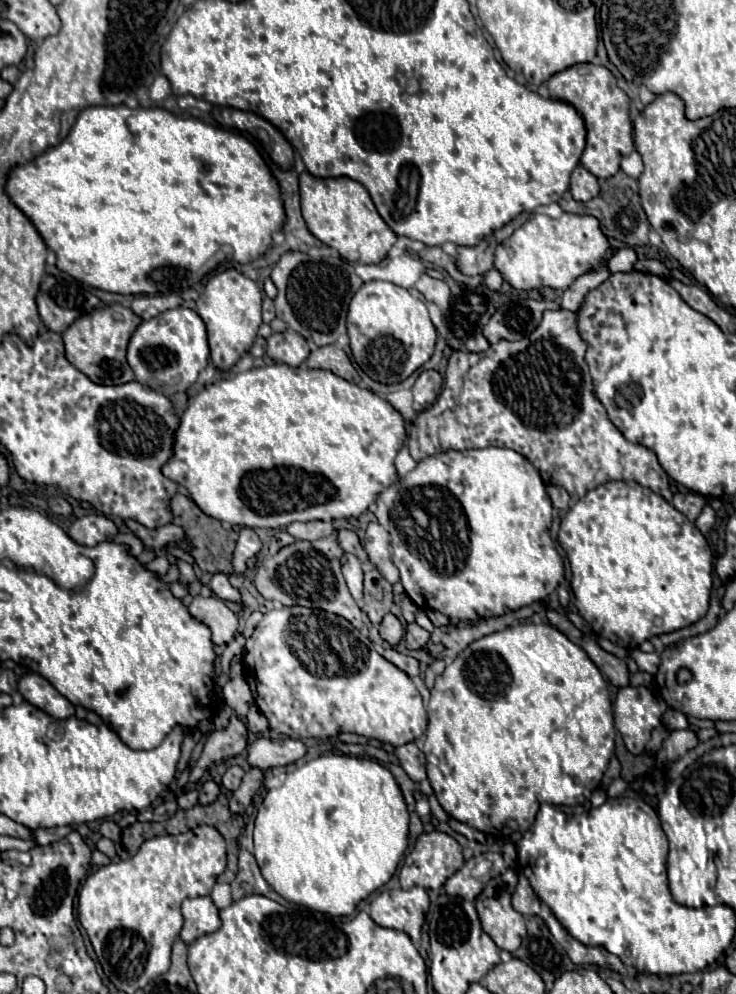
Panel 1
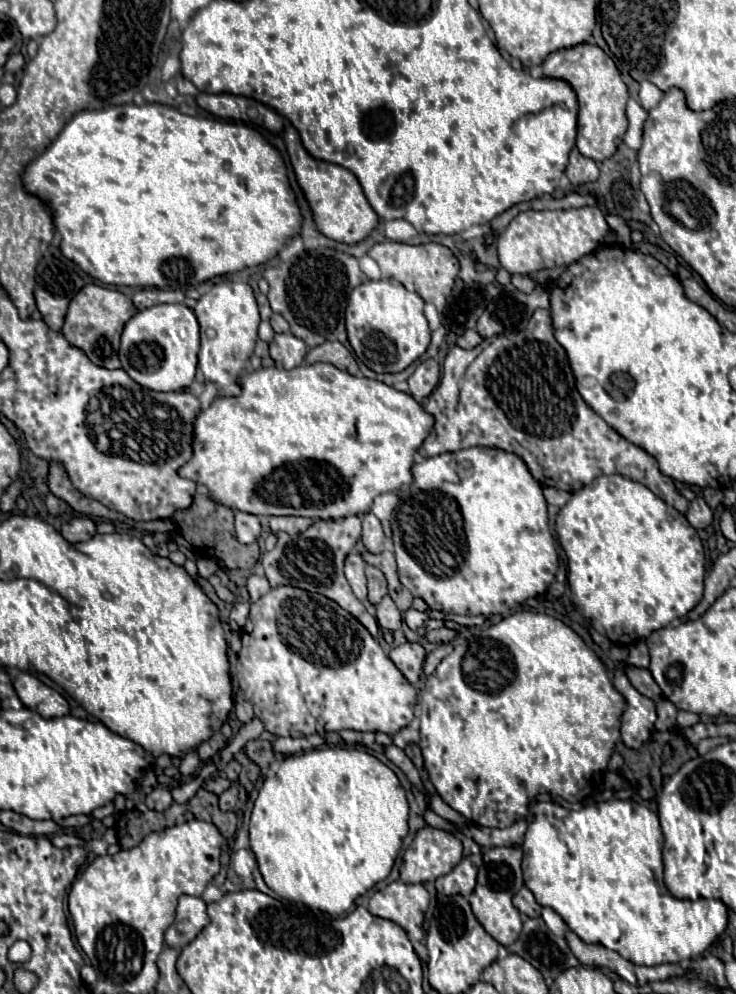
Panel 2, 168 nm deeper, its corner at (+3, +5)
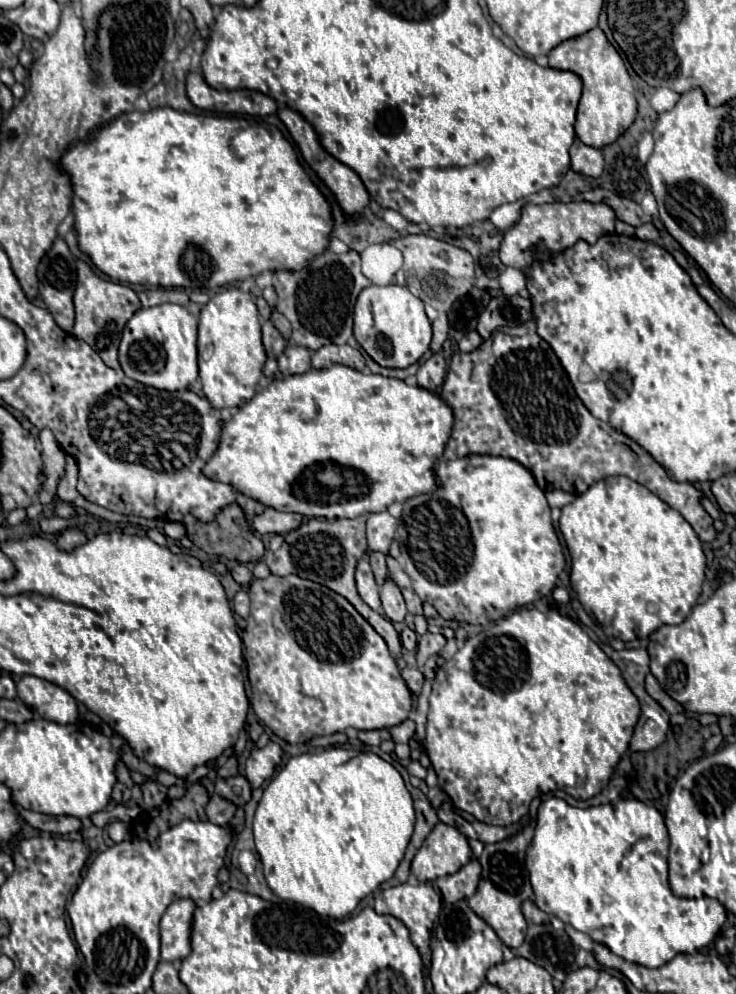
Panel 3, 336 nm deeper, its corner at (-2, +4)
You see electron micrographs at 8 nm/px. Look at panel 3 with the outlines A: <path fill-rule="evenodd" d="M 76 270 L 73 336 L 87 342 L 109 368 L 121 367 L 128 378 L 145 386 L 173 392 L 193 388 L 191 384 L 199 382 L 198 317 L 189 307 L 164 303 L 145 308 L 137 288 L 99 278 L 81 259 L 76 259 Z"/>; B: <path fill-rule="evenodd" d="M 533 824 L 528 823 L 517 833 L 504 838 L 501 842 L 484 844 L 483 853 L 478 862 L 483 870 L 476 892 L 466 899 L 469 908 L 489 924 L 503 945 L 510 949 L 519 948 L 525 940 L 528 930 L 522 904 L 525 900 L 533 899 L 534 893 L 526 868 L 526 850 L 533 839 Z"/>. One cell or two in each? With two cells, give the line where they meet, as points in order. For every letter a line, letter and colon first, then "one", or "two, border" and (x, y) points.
A: two, border (142, 307), (122, 328), (117, 348), (117, 358), (120, 366)
B: one

